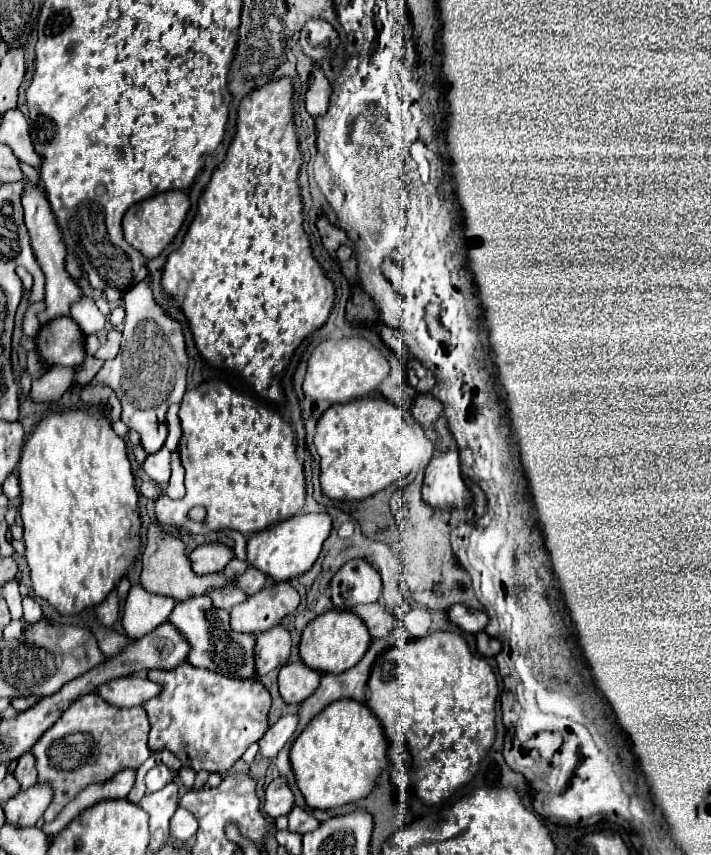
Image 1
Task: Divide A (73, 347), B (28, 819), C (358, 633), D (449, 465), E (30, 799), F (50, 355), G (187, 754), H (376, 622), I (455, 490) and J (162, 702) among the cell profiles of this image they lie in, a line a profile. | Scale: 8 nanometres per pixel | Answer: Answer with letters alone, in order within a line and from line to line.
A F
B E
C
D I
G J
H

